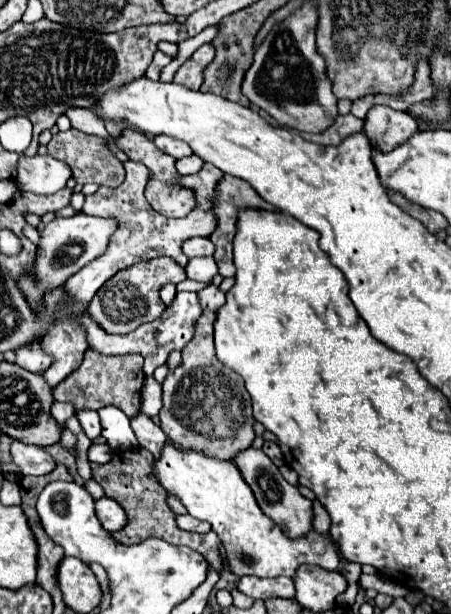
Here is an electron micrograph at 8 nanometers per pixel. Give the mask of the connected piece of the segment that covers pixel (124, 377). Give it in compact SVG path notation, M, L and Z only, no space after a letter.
M87 349L83 363L79 369L75 369L67 379L63 379L55 389L53 397L55 401L67 401L75 405L75 411L83 409L101 409L105 405L119 407L127 417L133 417L139 413L141 405L141 385L143 385L143 355L101 355L95 349Z

